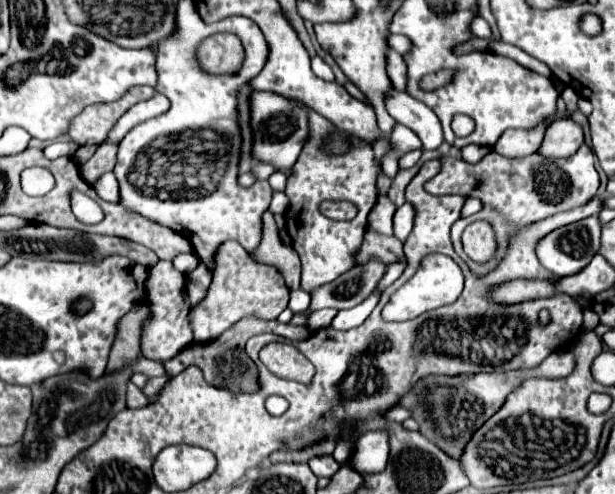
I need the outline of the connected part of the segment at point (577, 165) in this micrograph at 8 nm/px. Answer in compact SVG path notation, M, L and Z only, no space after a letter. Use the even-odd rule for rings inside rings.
M581 145L581 149L567 157L567 159L543 159L539 155L527 155L523 159L507 159L495 151L491 151L487 157L481 159L477 165L469 165L463 159L453 157L441 157L441 171L431 181L425 183L425 191L431 195L447 195L447 193L459 193L463 197L479 197L483 201L483 209L477 215L471 215L467 219L457 221L451 227L451 241L455 247L455 253L477 273L485 275L493 271L493 267L499 263L499 259L505 255L507 249L507 237L515 233L517 229L545 219L559 211L569 211L579 205L589 203L599 187L599 173L595 169L595 155L589 145ZM473 221L489 221L495 239L497 239L497 253L487 263L475 263L473 259L467 259L467 253L461 245L461 233L467 225Z

